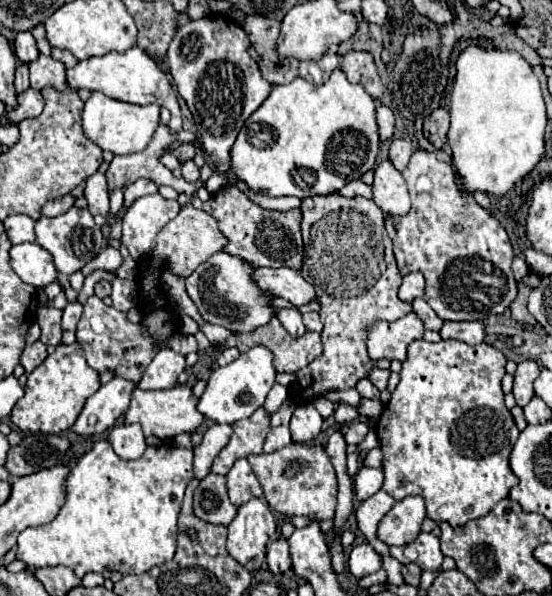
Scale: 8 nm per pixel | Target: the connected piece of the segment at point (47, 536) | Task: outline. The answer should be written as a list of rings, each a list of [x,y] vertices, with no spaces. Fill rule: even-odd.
[[[98,441],[94,447],[82,455],[76,467],[66,477],[66,501],[54,521],[44,523],[40,527],[24,529],[18,535],[18,551],[16,559],[24,561],[30,569],[40,567],[70,567],[80,579],[90,573],[102,573],[104,569],[128,573],[146,573],[148,569],[162,565],[174,557],[176,537],[178,537],[178,513],[184,499],[184,489],[192,479],[192,451],[174,447],[174,445],[158,445],[146,447],[144,455],[134,461],[126,461],[118,457],[108,441]]]

